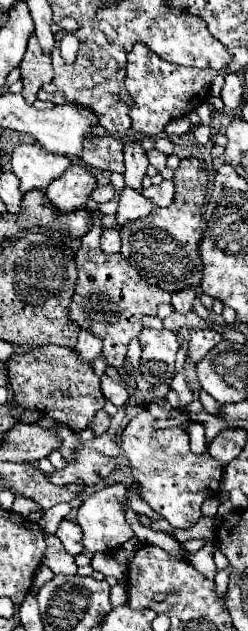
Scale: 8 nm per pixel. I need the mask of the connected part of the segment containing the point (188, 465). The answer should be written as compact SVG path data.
M142 410L130 420L122 432L122 450L130 462L132 478L140 490L140 498L148 506L164 516L174 528L190 528L200 518L200 506L206 498L220 492L220 480L224 466L208 452L194 454L188 444L188 432L184 428L154 428L154 418L148 410Z

